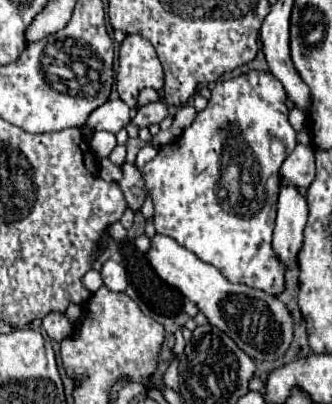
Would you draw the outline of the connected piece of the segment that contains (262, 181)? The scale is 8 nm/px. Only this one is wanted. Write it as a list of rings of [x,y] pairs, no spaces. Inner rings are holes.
[[[250,71],[230,81],[218,81],[212,89],[212,97],[206,109],[196,115],[194,123],[184,129],[178,141],[160,147],[158,155],[142,169],[142,177],[146,181],[146,187],[150,187],[156,209],[156,233],[174,237],[178,245],[192,251],[204,263],[214,265],[228,281],[244,283],[270,295],[280,295],[286,289],[286,267],[282,265],[282,261],[278,261],[272,249],[272,229],[280,191],[280,167],[296,147],[296,131],[288,123],[288,107],[284,101],[286,91],[272,73]],[[232,145],[238,145],[238,171],[228,169]],[[244,185],[246,189],[254,185],[254,195],[240,195],[240,187]]]

